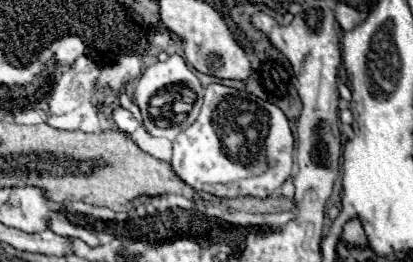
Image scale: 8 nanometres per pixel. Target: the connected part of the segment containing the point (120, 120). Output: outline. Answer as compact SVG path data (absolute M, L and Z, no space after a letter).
M116 106L112 110L112 118L114 118L116 126L126 134L132 134L136 130L136 126L138 126L138 122L132 117L132 114L122 106Z

